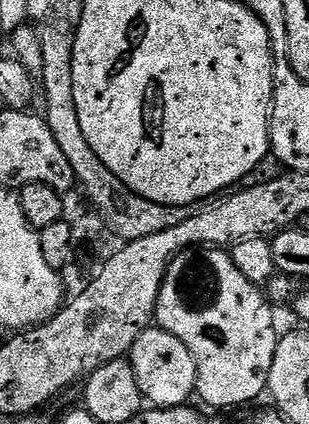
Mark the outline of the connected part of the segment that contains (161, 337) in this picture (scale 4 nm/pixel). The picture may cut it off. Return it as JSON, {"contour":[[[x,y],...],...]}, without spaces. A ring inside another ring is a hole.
{"contour":[[[151,325],[144,333],[140,333],[140,337],[136,337],[128,362],[136,373],[136,381],[147,404],[155,407],[180,407],[191,402],[198,386],[196,361],[192,361],[192,353],[188,353],[188,345],[184,345],[180,337],[172,337],[172,333],[163,327]]]}

